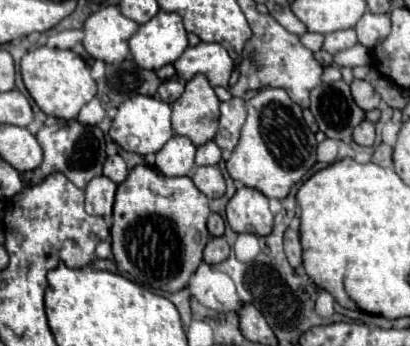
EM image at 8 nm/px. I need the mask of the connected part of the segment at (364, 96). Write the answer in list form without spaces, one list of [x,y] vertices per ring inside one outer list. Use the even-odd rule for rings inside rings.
[[[353,80],[351,82],[351,94],[353,94],[357,106],[361,110],[365,110],[365,112],[375,110],[381,104],[381,96],[377,96],[375,88],[369,82],[365,82],[365,80]]]

